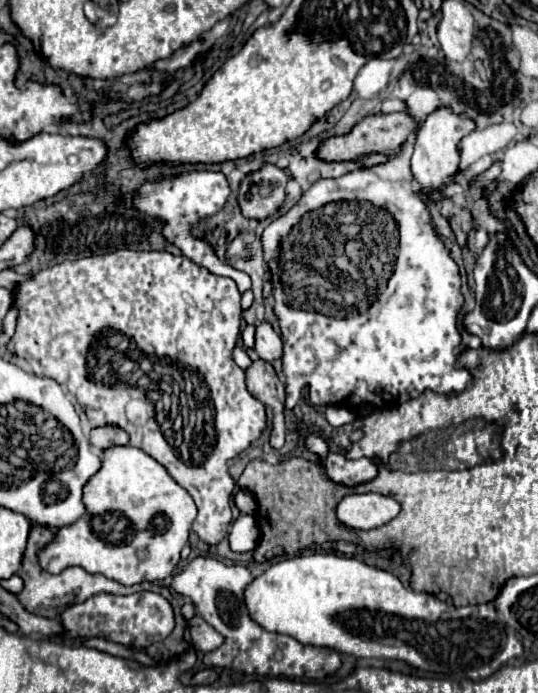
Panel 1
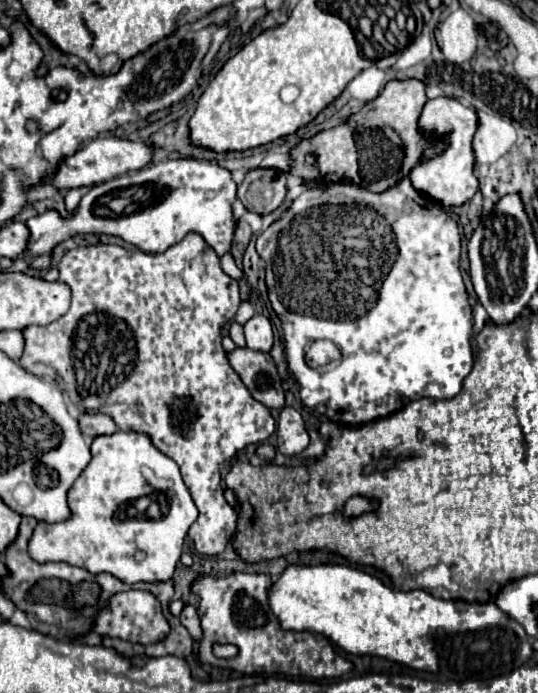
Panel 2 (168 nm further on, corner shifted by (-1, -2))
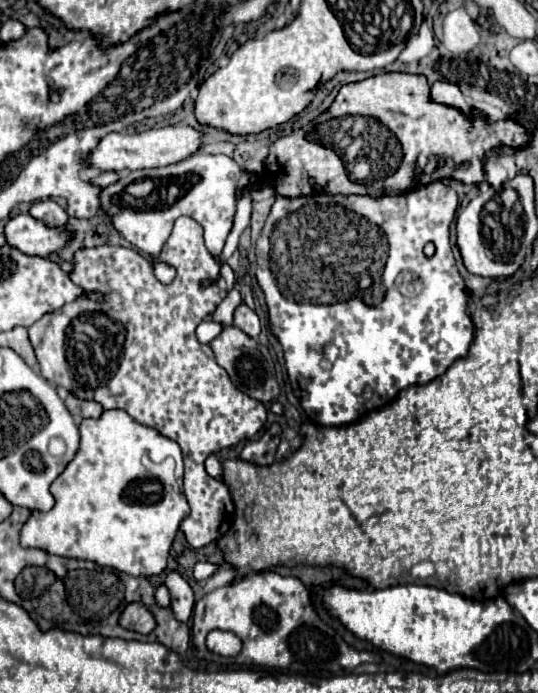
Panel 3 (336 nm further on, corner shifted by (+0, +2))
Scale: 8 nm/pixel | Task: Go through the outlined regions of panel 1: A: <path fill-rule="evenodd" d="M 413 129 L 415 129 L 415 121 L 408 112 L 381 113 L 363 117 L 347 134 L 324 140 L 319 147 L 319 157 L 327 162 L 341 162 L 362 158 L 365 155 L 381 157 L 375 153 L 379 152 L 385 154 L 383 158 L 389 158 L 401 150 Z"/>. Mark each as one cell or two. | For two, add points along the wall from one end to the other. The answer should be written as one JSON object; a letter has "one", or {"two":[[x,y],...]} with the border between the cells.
{"A":"one"}

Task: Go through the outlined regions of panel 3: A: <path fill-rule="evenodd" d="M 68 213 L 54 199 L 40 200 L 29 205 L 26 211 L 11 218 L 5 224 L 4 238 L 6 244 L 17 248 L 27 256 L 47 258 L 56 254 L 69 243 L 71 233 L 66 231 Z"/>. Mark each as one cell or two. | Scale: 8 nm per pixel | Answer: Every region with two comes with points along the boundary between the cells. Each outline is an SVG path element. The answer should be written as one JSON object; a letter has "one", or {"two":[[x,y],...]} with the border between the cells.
{"A":{"two":[[25,211],[48,227],[64,227]]}}

